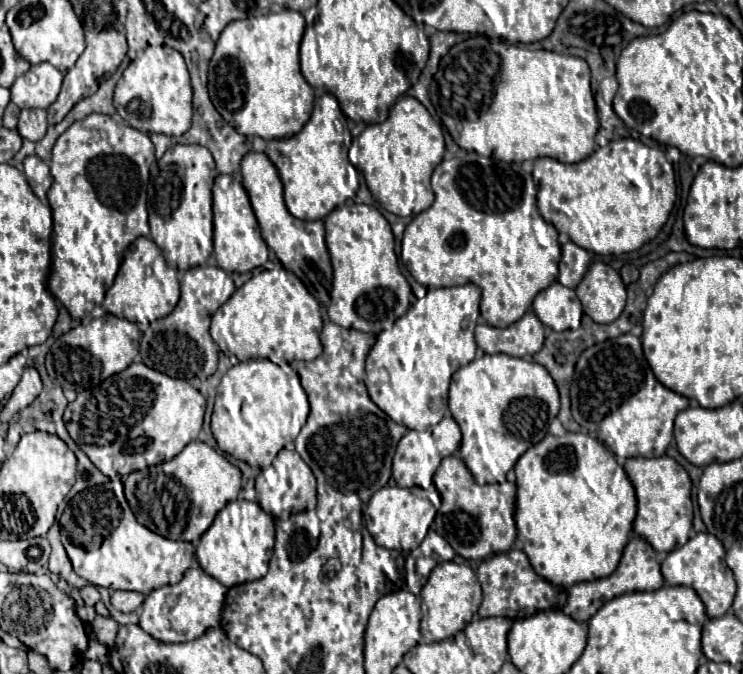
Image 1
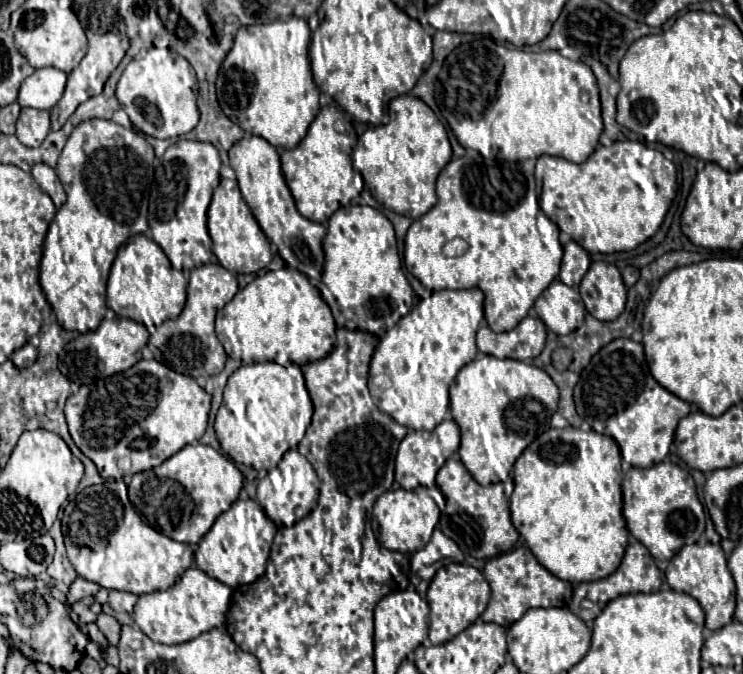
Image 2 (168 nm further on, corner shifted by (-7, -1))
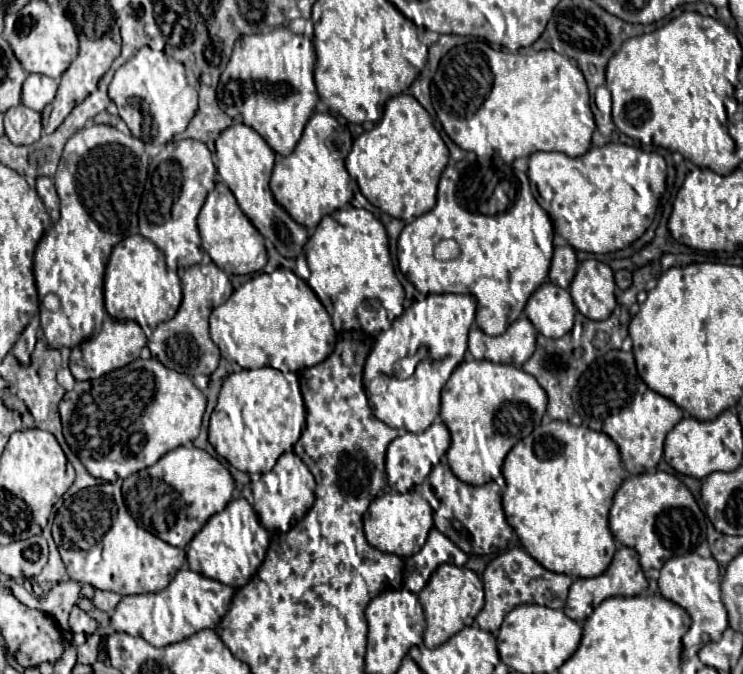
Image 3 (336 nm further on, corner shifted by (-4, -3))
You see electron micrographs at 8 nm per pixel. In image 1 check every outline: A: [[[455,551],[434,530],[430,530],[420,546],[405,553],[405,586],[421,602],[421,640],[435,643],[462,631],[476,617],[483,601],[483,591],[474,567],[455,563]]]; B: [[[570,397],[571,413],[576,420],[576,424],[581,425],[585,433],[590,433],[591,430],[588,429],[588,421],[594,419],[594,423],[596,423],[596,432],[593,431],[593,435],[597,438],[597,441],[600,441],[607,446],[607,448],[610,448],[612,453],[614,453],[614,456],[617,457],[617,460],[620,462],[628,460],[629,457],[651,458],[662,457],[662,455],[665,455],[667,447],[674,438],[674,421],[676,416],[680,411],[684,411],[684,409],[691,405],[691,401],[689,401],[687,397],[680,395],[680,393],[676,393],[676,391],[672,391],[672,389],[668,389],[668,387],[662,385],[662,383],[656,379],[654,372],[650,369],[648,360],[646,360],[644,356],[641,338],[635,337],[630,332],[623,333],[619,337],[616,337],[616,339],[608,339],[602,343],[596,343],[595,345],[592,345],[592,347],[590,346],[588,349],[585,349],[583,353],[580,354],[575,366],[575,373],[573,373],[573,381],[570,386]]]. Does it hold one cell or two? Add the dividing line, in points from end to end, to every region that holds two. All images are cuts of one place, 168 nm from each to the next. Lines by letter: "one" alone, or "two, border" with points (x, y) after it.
A: two, border (452, 560), (440, 561), (431, 569), (419, 592), (419, 596)
B: one

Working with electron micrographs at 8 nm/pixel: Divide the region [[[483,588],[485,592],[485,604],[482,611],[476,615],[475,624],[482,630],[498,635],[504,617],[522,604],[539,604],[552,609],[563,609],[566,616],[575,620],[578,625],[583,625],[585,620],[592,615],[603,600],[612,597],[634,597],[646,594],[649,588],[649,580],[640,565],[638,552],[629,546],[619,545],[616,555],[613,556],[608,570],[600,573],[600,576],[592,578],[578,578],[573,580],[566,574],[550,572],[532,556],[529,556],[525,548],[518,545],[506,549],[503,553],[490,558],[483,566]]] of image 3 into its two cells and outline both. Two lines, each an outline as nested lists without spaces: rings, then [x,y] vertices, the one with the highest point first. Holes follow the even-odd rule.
[[[518,545],[506,549],[503,553],[490,558],[488,563],[483,566],[483,588],[485,592],[485,604],[482,611],[476,615],[475,624],[482,630],[498,635],[504,617],[522,604],[539,604],[552,609],[564,609],[568,599],[570,586],[573,579],[566,574],[550,572],[532,556],[529,556],[525,548]]]
[[[619,545],[606,572],[600,573],[600,576],[578,578],[573,581],[563,612],[582,626],[603,600],[618,596],[634,597],[646,594],[647,588],[649,588],[649,580],[644,574],[645,571],[640,565],[638,552],[629,546]]]

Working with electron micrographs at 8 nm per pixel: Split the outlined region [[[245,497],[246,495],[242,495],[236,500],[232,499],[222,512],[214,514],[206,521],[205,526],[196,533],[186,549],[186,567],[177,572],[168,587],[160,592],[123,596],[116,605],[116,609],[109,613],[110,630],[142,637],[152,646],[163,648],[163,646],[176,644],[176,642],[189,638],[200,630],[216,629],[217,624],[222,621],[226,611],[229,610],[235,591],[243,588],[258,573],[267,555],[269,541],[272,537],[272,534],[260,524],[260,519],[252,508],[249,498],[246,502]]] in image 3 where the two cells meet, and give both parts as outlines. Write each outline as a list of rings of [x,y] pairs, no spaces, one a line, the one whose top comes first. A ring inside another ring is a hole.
[[[242,495],[236,500],[232,499],[222,512],[210,517],[186,549],[186,568],[222,584],[233,586],[235,590],[243,588],[258,573],[272,537],[260,524],[249,498],[246,502],[245,497],[246,495]]]
[[[185,567],[160,592],[123,596],[116,609],[109,613],[110,630],[142,637],[156,648],[176,644],[200,630],[216,629],[229,610],[235,591],[233,586],[222,584]]]

